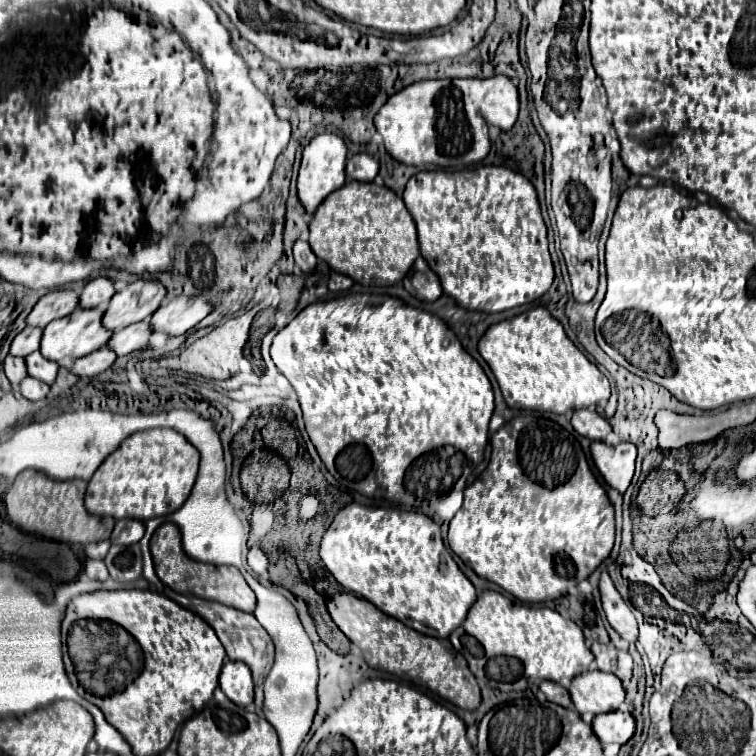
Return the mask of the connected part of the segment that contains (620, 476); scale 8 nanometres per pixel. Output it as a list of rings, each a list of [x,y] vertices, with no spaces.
[[[593,441],[591,443],[591,457],[595,467],[599,469],[601,477],[619,493],[625,493],[625,489],[631,483],[633,471],[635,471],[635,457],[637,447],[633,443],[617,443],[609,445],[605,441]]]

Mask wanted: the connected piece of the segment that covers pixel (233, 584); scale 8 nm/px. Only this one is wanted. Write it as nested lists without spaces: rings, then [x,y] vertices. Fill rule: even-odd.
[[[163,523],[153,533],[153,537],[159,539],[153,547],[153,563],[155,563],[157,577],[165,585],[169,585],[173,591],[189,593],[189,595],[209,599],[209,601],[219,601],[219,603],[225,603],[229,607],[237,607],[237,609],[249,611],[249,613],[255,611],[255,593],[247,585],[247,581],[243,579],[243,575],[239,573],[237,567],[209,565],[209,563],[199,563],[199,561],[187,557],[185,551],[181,549],[181,533],[179,533],[177,525],[173,525],[173,523]]]

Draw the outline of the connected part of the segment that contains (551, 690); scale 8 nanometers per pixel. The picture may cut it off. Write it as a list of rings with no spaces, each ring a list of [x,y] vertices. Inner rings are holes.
[[[543,681],[539,685],[539,689],[545,693],[545,697],[565,709],[571,707],[571,697],[569,697],[569,691],[565,687],[561,687],[559,683],[553,683],[553,681]]]

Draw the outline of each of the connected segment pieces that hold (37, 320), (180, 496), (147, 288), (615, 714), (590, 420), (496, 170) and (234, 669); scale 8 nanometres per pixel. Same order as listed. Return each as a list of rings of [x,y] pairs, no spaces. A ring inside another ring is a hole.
[[[55,289],[43,295],[27,317],[27,325],[45,327],[47,323],[73,313],[79,305],[79,293],[73,289]]]
[[[147,429],[127,437],[95,471],[85,493],[85,507],[93,515],[149,521],[171,515],[189,497],[199,465],[199,451],[175,429]]]
[[[155,279],[129,283],[125,289],[117,291],[111,299],[109,309],[103,315],[103,325],[107,329],[121,329],[131,323],[151,317],[167,297],[167,287]]]
[[[611,711],[611,713],[603,713],[597,715],[591,723],[595,735],[599,737],[601,743],[627,743],[633,733],[635,733],[635,719],[631,717],[631,713],[623,713],[623,711]]]
[[[581,409],[581,411],[573,411],[573,417],[571,417],[571,425],[573,429],[587,437],[587,439],[605,439],[607,433],[611,431],[611,425],[605,417],[601,417],[599,413],[591,411],[591,409]]]
[[[477,167],[463,171],[419,171],[405,187],[403,201],[417,225],[420,254],[437,273],[443,293],[471,311],[505,311],[539,299],[553,283],[547,249],[547,229],[537,191],[529,179],[507,167]]]
[[[227,661],[219,677],[221,691],[239,707],[253,703],[253,681],[249,667],[241,661]]]

